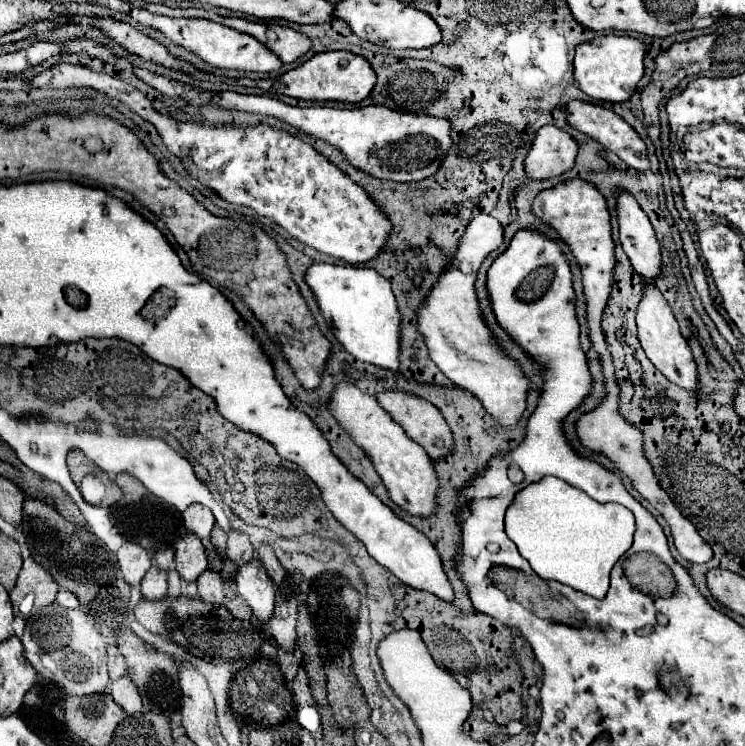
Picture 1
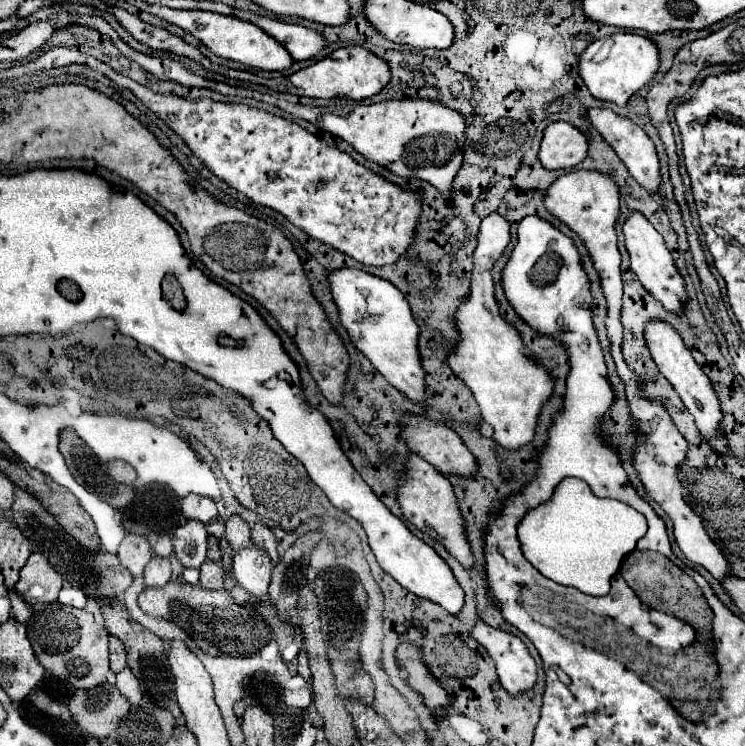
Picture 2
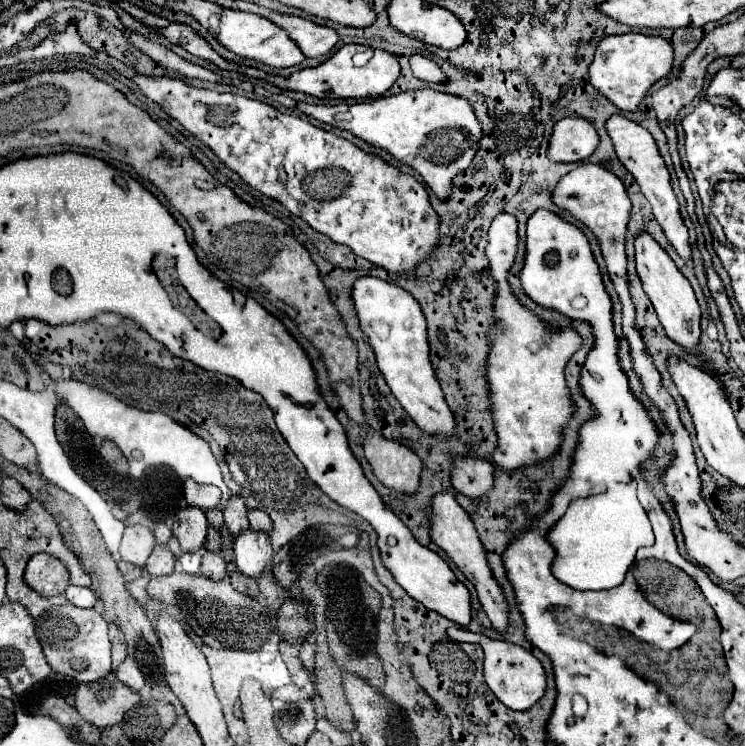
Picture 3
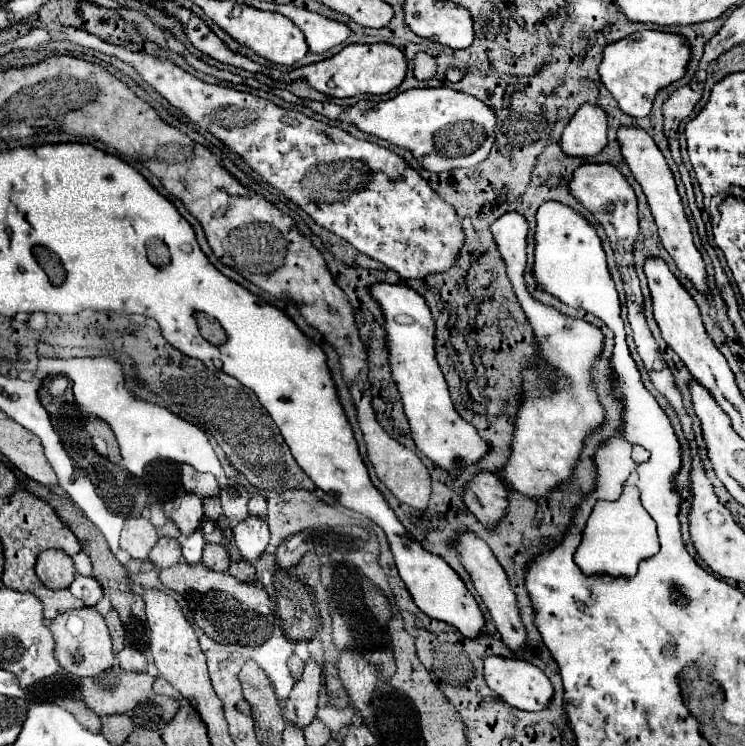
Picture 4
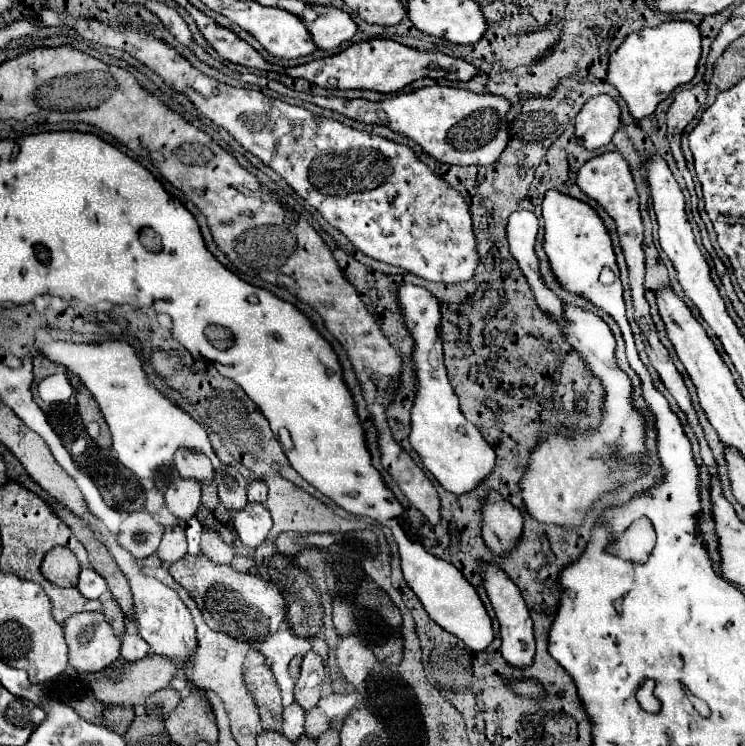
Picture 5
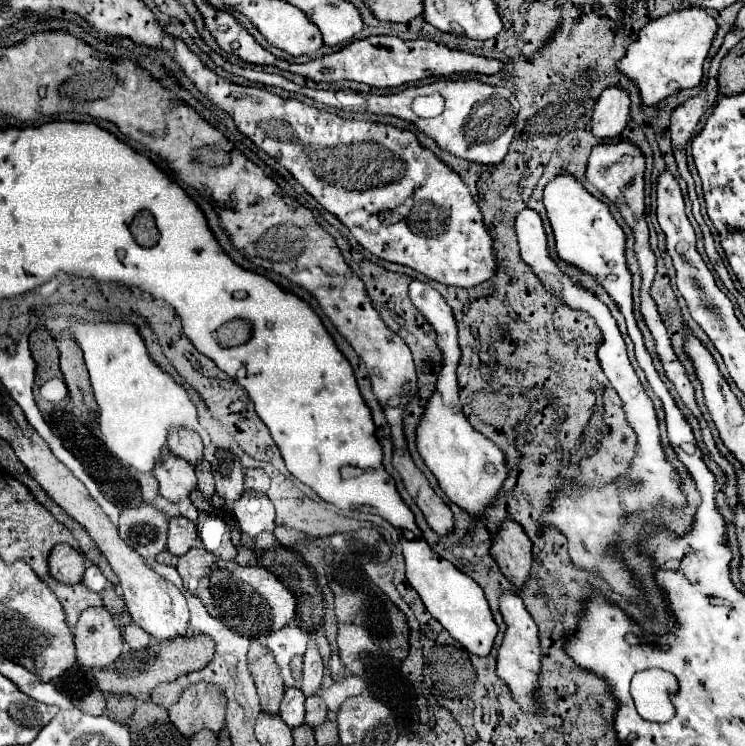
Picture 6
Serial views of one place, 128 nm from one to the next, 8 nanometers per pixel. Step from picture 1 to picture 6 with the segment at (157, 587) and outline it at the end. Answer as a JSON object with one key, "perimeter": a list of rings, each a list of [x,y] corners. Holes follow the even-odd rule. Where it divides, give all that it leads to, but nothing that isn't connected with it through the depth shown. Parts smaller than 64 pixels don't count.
{"perimeter":[[[176,516],[170,520],[170,530],[168,530],[168,550],[176,556],[186,554],[194,542],[198,540],[198,530],[196,524],[184,516]]]}

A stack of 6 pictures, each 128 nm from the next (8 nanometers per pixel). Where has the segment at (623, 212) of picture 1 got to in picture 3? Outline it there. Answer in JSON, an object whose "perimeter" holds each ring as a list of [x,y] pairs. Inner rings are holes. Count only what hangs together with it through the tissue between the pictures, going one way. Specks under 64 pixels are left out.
{"perimeter":[[[646,232],[636,238],[636,270],[642,280],[644,292],[652,300],[658,320],[666,332],[666,336],[680,344],[692,356],[700,356],[700,306],[696,302],[694,290],[690,282],[676,268],[672,258],[664,252],[664,248]]]}

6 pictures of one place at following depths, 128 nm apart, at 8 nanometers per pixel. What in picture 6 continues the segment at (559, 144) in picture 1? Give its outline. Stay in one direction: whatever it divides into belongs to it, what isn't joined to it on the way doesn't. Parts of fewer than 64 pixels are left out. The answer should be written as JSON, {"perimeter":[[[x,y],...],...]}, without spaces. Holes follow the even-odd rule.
{"perimeter":[[[612,86],[606,88],[596,106],[594,106],[594,114],[592,114],[592,134],[596,138],[616,138],[628,122],[628,114],[630,114],[630,96],[626,90]]]}

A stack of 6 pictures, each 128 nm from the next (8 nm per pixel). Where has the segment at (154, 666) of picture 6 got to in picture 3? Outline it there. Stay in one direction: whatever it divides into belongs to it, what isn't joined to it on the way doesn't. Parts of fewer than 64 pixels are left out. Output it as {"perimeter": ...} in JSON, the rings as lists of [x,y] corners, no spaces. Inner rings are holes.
{"perimeter":[[[114,672],[96,682],[80,684],[76,690],[76,710],[100,730],[118,724],[138,702],[140,694],[132,692],[124,682],[120,682]]]}

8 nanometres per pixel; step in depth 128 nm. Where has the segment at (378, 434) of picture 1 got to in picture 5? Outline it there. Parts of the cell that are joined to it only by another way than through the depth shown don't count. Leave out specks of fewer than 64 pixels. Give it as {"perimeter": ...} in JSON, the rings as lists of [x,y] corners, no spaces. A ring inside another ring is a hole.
{"perimeter":[[[488,568],[484,572],[484,586],[488,592],[488,598],[492,602],[492,608],[496,612],[496,618],[500,622],[500,636],[502,636],[502,658],[512,666],[512,668],[526,668],[532,666],[534,660],[534,630],[532,630],[532,618],[530,612],[524,604],[524,598],[520,596],[520,590],[508,576],[504,576],[502,568]]]}

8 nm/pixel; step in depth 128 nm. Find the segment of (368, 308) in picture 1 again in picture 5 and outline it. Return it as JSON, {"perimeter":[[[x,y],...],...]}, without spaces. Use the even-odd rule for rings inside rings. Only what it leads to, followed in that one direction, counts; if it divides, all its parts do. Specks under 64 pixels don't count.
{"perimeter":[[[406,284],[398,290],[398,300],[408,330],[414,338],[414,362],[418,376],[416,400],[412,406],[410,444],[418,452],[422,464],[434,474],[444,490],[458,496],[468,494],[494,472],[496,454],[492,446],[482,438],[480,430],[464,418],[458,406],[458,396],[450,386],[444,366],[444,350],[440,338],[440,304],[436,296],[422,286]]]}

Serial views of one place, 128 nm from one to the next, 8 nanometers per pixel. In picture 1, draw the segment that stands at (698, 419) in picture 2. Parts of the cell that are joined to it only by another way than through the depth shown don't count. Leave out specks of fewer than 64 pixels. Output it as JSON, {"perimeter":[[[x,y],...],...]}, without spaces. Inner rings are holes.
{"perimeter":[[[644,280],[644,298],[638,306],[636,312],[636,324],[638,324],[638,338],[640,338],[640,346],[644,348],[648,360],[676,386],[688,390],[688,392],[698,392],[698,370],[696,370],[696,362],[692,358],[690,346],[686,342],[686,338],[680,334],[678,322],[672,316],[666,300],[660,296],[658,288],[650,282]]]}

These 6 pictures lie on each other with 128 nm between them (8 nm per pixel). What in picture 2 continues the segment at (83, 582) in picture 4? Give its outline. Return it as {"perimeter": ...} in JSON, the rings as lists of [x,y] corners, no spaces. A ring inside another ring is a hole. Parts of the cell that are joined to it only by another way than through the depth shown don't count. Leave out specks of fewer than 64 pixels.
{"perimeter":[[[62,588],[58,602],[68,604],[68,606],[76,606],[76,608],[84,608],[86,606],[86,594],[80,588]]]}

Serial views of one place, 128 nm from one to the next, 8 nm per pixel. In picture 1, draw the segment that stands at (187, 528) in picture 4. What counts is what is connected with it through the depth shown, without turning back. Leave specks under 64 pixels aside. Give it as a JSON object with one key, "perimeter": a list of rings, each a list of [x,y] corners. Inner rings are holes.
{"perimeter":[[[186,534],[176,544],[176,570],[186,582],[194,582],[206,568],[206,552],[202,540],[196,534]]]}

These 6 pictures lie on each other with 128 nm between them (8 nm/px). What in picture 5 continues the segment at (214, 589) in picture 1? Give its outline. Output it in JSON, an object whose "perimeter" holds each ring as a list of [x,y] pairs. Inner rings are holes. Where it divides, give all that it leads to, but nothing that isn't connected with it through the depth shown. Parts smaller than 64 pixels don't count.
{"perimeter":[[[204,528],[204,532],[202,532],[202,542],[200,542],[200,546],[202,546],[202,552],[204,552],[210,560],[214,560],[216,564],[230,564],[232,558],[234,558],[234,554],[236,554],[236,550],[234,550],[232,546],[228,546],[228,544],[220,538],[218,532],[212,532],[212,530],[206,530],[206,528]]]}

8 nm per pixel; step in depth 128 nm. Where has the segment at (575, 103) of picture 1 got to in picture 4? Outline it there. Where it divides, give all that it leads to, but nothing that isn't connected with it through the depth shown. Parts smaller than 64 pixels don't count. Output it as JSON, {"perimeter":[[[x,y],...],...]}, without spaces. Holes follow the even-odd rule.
{"perimeter":[[[620,128],[618,130],[618,142],[622,148],[622,156],[626,158],[634,178],[640,182],[646,198],[648,198],[648,206],[654,214],[656,226],[658,226],[658,236],[662,246],[666,248],[666,252],[672,256],[672,260],[676,262],[678,270],[692,282],[692,286],[710,300],[710,290],[708,290],[708,276],[706,276],[706,268],[704,268],[704,260],[702,254],[698,252],[698,248],[692,242],[692,232],[690,232],[690,222],[684,214],[684,206],[674,182],[674,176],[666,164],[666,158],[662,156],[662,152],[658,150],[658,146],[654,144],[654,140],[648,136],[648,132],[644,132],[642,128]]]}

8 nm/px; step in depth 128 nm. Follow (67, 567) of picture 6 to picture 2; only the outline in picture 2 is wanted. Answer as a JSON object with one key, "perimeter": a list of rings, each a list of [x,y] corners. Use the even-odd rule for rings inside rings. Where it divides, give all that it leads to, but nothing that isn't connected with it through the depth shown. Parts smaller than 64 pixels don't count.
{"perimeter":[[[30,554],[26,566],[20,570],[20,580],[16,584],[16,590],[18,590],[18,594],[24,594],[34,584],[38,584],[46,590],[44,596],[38,600],[40,604],[54,602],[62,588],[62,576],[54,570],[54,566],[42,554]]]}

